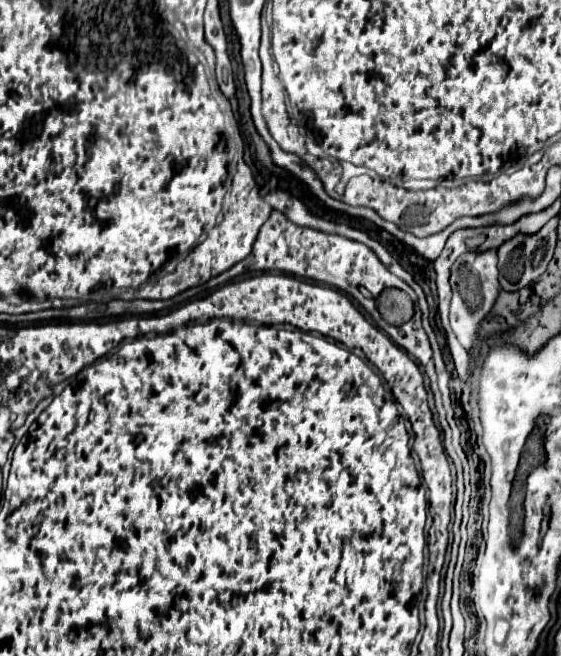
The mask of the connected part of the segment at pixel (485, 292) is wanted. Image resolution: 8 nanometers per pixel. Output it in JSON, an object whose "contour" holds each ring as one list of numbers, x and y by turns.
{"contour":[[486,250,484,254,468,252,460,254,460,258,452,264,450,270,450,286,452,286,452,304,450,304,450,326,458,336,460,344,470,350,474,342,474,334,480,326,480,320,490,312,494,300,498,296,498,250]]}

